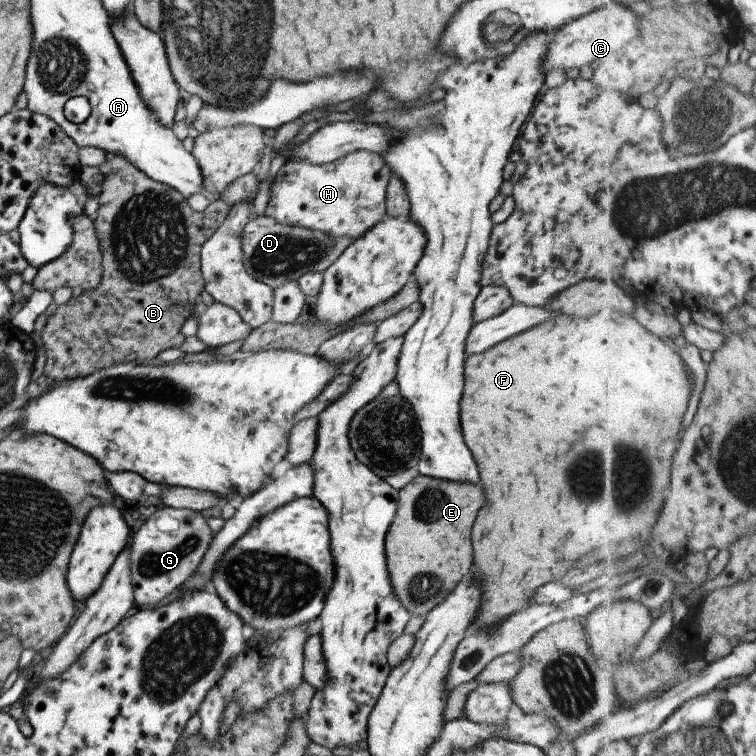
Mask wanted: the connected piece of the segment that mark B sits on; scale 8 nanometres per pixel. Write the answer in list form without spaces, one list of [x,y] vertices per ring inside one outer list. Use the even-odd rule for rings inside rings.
[[[104,152],[106,156],[105,179],[102,183],[102,192],[99,194],[98,204],[100,204],[94,217],[94,226],[96,236],[101,246],[103,256],[103,275],[99,285],[94,290],[85,291],[79,299],[71,299],[67,303],[59,306],[57,311],[47,318],[46,325],[40,336],[43,339],[44,350],[46,350],[46,363],[43,374],[48,378],[48,384],[55,386],[56,382],[62,382],[65,378],[75,378],[78,376],[86,376],[94,370],[100,370],[100,367],[119,364],[122,360],[130,361],[133,364],[144,365],[151,364],[157,360],[158,354],[162,350],[168,348],[179,348],[186,340],[186,336],[182,334],[181,328],[184,322],[193,316],[193,309],[197,304],[200,294],[205,290],[205,282],[200,272],[200,252],[202,245],[208,240],[214,232],[216,232],[230,212],[231,206],[228,206],[224,200],[218,198],[210,199],[210,206],[204,212],[196,212],[187,202],[180,192],[174,188],[170,188],[167,184],[162,184],[148,178],[144,172],[138,170],[136,166],[130,164],[130,160],[126,160],[120,154],[112,154],[112,152]]]

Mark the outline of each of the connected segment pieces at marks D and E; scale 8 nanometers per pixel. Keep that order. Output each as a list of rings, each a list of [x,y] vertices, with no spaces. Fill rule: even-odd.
[[[266,215],[250,220],[244,226],[240,240],[246,272],[272,290],[298,281],[306,273],[323,273],[354,242],[350,236],[334,238],[302,226],[286,226]]]
[[[419,474],[404,486],[384,546],[392,590],[410,614],[424,618],[462,578],[470,576],[470,528],[484,502],[482,484],[440,480]]]

